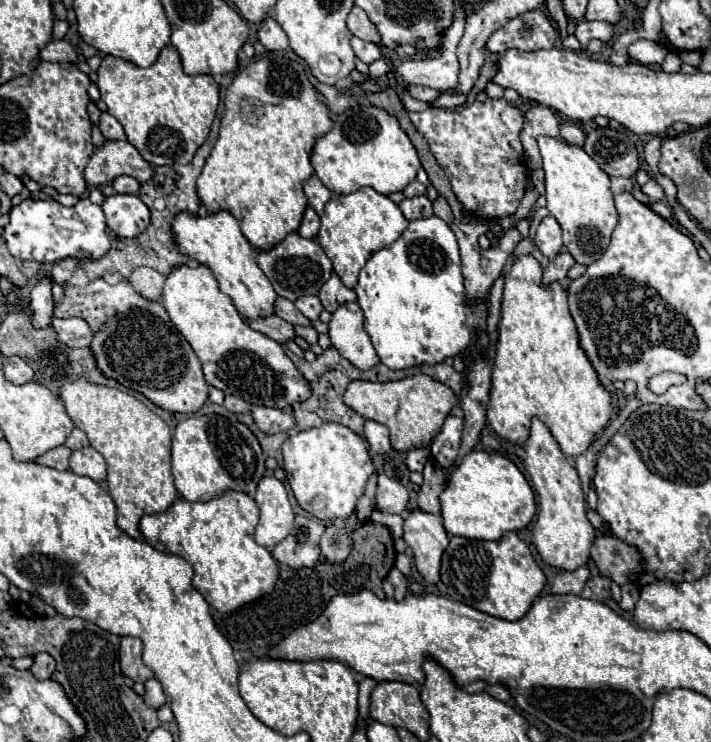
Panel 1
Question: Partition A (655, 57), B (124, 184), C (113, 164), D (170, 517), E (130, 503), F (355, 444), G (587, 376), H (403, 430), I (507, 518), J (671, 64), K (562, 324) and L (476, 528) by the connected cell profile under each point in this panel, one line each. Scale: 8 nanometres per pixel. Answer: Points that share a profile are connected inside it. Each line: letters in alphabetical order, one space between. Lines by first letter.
A
B
C
D
E
F
G K
H
I L
J

